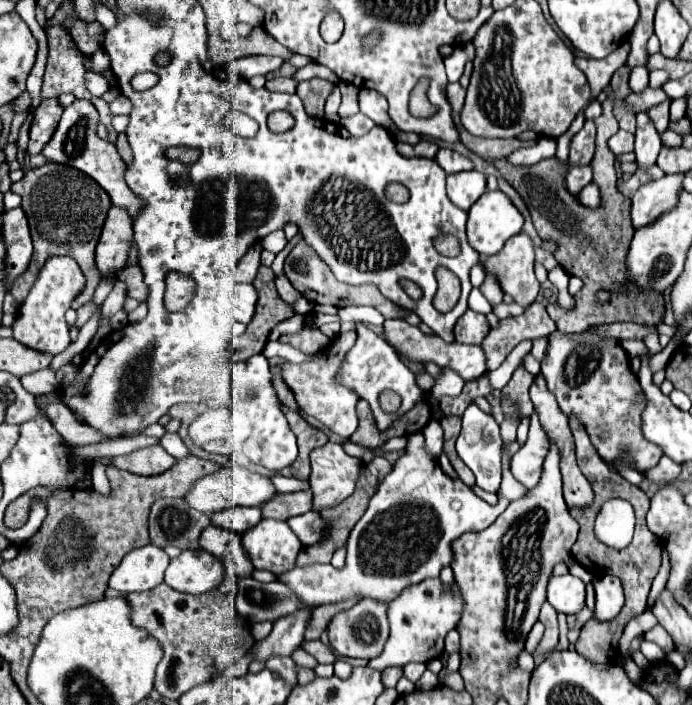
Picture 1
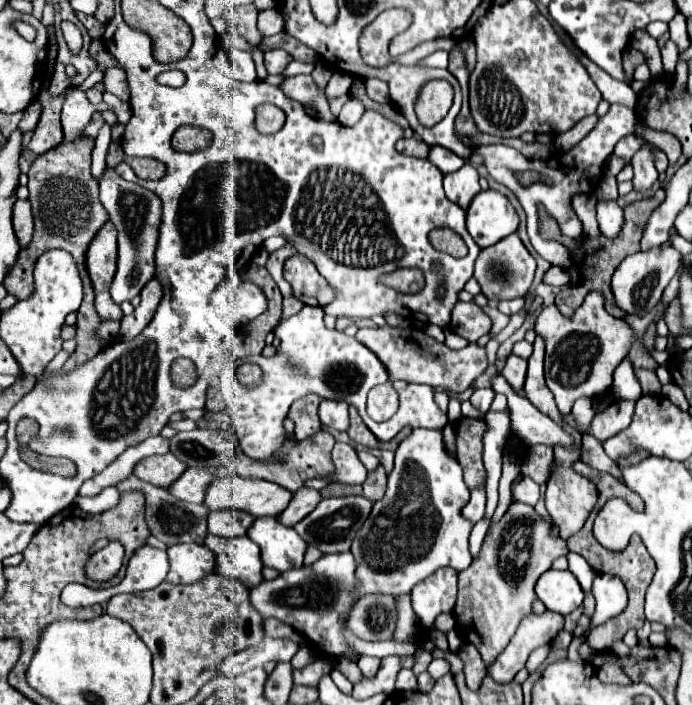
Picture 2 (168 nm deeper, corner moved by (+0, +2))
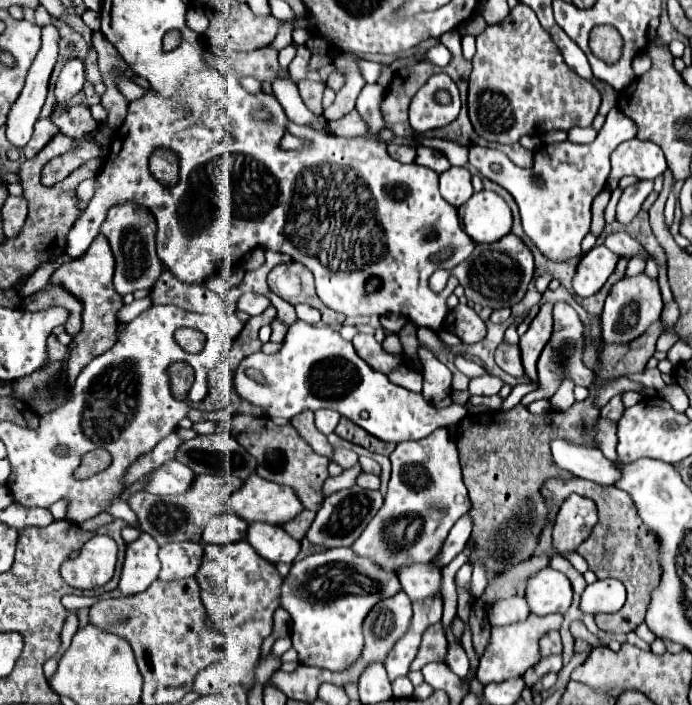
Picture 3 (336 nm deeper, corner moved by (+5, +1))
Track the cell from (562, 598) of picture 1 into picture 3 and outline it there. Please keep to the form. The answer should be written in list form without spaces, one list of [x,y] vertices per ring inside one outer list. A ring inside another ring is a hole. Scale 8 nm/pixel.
[[[544,567],[536,575],[528,577],[524,599],[530,613],[536,615],[566,613],[572,603],[572,585],[564,573]]]

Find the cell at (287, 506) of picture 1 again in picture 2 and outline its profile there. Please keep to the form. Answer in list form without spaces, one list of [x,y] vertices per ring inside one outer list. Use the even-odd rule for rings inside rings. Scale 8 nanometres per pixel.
[[[301,488],[301,490],[297,490],[297,494],[293,494],[289,506],[277,516],[277,520],[281,524],[285,524],[285,526],[293,526],[301,518],[305,518],[319,502],[321,502],[321,496],[319,496],[317,490]]]

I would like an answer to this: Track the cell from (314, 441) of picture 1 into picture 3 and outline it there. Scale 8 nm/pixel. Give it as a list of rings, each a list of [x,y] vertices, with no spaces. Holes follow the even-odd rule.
[[[236,415],[236,419],[230,425],[232,425],[232,431],[238,431],[236,441],[242,447],[246,447],[250,455],[256,457],[258,461],[256,473],[260,477],[292,487],[296,495],[300,495],[300,501],[304,503],[306,509],[310,511],[320,509],[320,503],[324,501],[322,485],[328,477],[328,459],[322,455],[316,455],[292,425],[278,427],[266,417],[250,417],[250,415]]]

